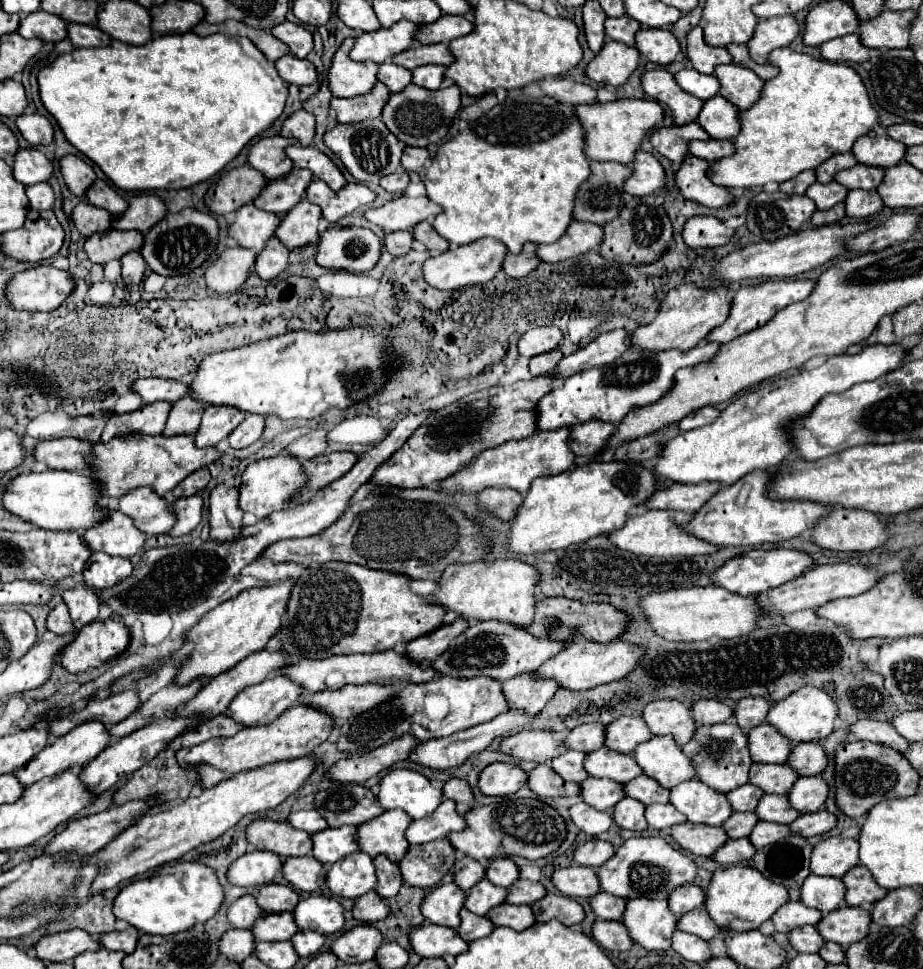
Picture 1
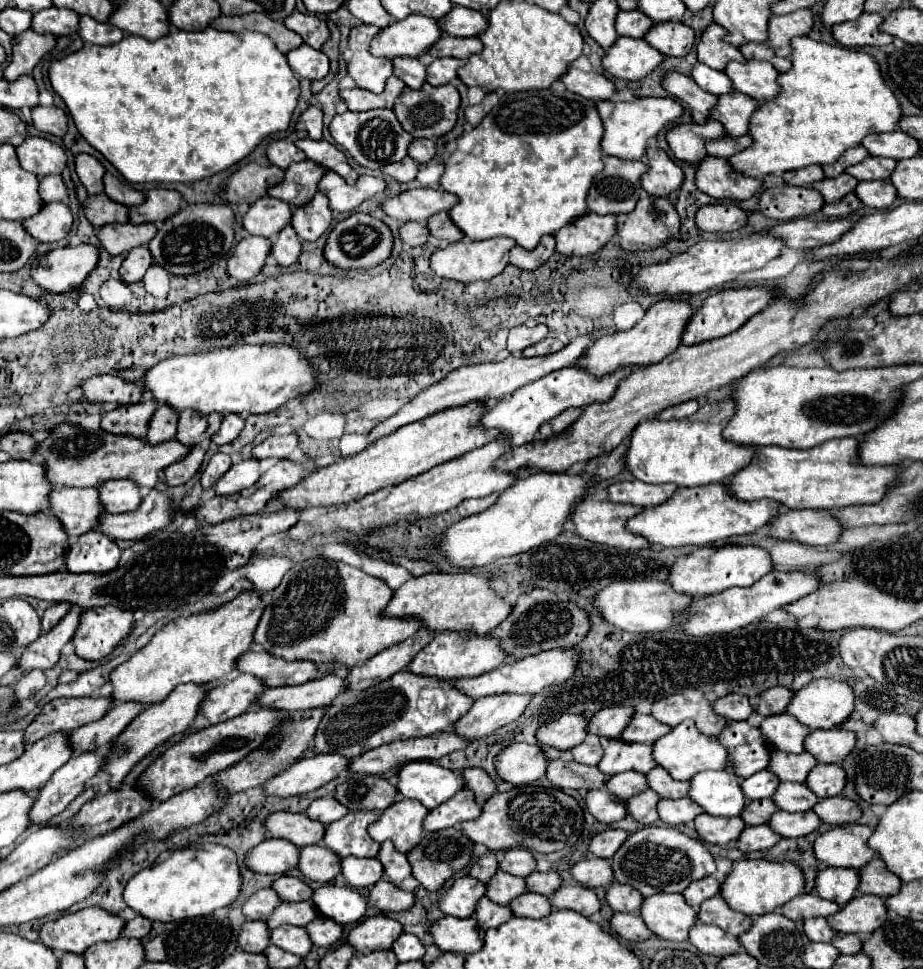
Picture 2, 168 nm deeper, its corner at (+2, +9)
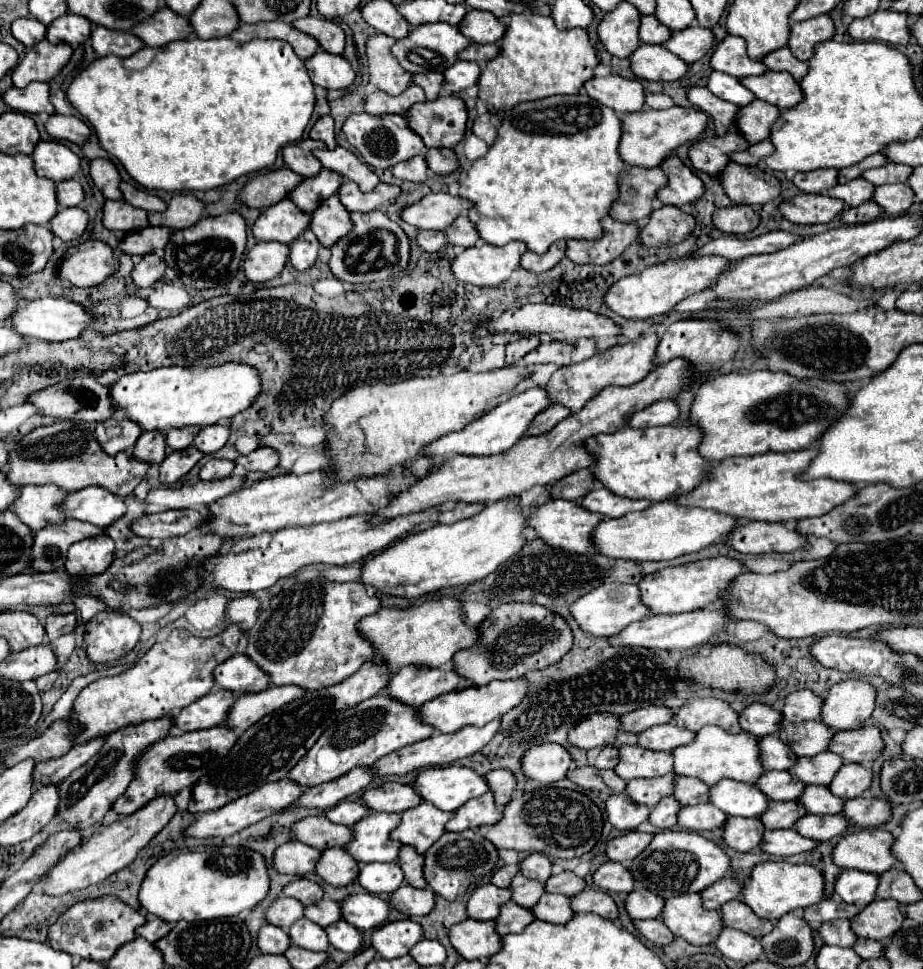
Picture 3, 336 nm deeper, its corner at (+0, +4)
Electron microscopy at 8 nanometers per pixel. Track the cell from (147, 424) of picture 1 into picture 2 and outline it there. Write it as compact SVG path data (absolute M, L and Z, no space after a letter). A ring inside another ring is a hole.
M151 400L133 404L133 406L117 406L115 410L109 410L103 416L101 428L111 434L145 438L147 422L151 420L153 412L155 412L155 402L151 402Z

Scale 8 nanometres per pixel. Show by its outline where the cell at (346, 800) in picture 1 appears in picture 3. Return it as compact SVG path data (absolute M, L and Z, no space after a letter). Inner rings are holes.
M383 783L383 787L367 789L361 795L361 803L371 811L389 811L389 813L403 813L405 809L417 807L421 797L415 793L411 785L401 783Z

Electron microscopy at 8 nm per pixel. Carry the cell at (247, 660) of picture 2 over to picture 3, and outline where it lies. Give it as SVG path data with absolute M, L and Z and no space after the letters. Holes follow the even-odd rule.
M245 653L233 655L215 669L215 685L233 693L255 693L269 689L269 675L261 671Z

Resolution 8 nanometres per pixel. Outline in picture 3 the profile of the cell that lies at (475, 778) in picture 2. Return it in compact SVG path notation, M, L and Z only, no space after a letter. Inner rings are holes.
M507 769L489 771L485 775L485 781L489 783L489 791L495 795L497 807L503 807L511 799L511 791L515 789L515 777Z

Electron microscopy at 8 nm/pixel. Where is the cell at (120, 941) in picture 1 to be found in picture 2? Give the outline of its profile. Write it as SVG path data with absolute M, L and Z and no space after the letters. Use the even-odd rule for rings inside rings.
M143 916L133 918L123 928L123 936L127 936L127 938L145 938L149 932L151 932L151 920L147 920Z

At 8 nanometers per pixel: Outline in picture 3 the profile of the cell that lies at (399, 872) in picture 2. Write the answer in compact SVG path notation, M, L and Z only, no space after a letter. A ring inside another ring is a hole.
M403 845L397 857L397 865L405 873L405 881L411 887L425 887L423 879L423 855L417 855L417 851L409 845Z

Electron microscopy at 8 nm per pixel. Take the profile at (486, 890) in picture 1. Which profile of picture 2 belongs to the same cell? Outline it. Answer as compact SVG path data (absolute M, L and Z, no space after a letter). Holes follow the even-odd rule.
M499 870L495 874L495 878L491 878L491 882L487 884L487 898L497 904L509 904L511 900L521 896L523 892L527 892L525 878L507 874L503 870Z

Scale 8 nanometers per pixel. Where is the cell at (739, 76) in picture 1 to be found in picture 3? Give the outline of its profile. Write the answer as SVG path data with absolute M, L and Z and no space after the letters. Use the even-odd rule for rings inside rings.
M767 71L757 77L743 77L739 79L747 89L755 93L757 99L767 101L779 109L789 109L797 105L803 95L797 81L789 73L773 73Z

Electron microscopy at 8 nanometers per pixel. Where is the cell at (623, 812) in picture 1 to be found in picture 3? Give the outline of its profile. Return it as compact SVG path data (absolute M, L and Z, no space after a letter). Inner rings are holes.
M665 797L661 799L661 803L657 803L657 807L651 809L649 815L649 823L657 829L673 829L677 823L677 811L679 811L679 803L673 797Z

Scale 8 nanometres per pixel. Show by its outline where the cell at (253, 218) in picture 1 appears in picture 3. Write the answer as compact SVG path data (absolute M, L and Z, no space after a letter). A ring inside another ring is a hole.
M281 199L273 207L261 211L259 219L253 225L253 235L257 241L279 241L291 243L309 227L309 215L297 209L291 199Z

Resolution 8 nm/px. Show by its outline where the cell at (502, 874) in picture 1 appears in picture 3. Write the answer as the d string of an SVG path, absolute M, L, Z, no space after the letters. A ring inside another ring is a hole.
M531 853L519 863L519 873L543 883L551 875L551 861L541 853Z

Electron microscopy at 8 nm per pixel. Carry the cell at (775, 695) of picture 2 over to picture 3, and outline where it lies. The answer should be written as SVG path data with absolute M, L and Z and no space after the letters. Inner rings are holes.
M793 691L785 697L781 715L785 721L791 721L791 723L819 719L821 703L823 703L823 699L811 691Z

